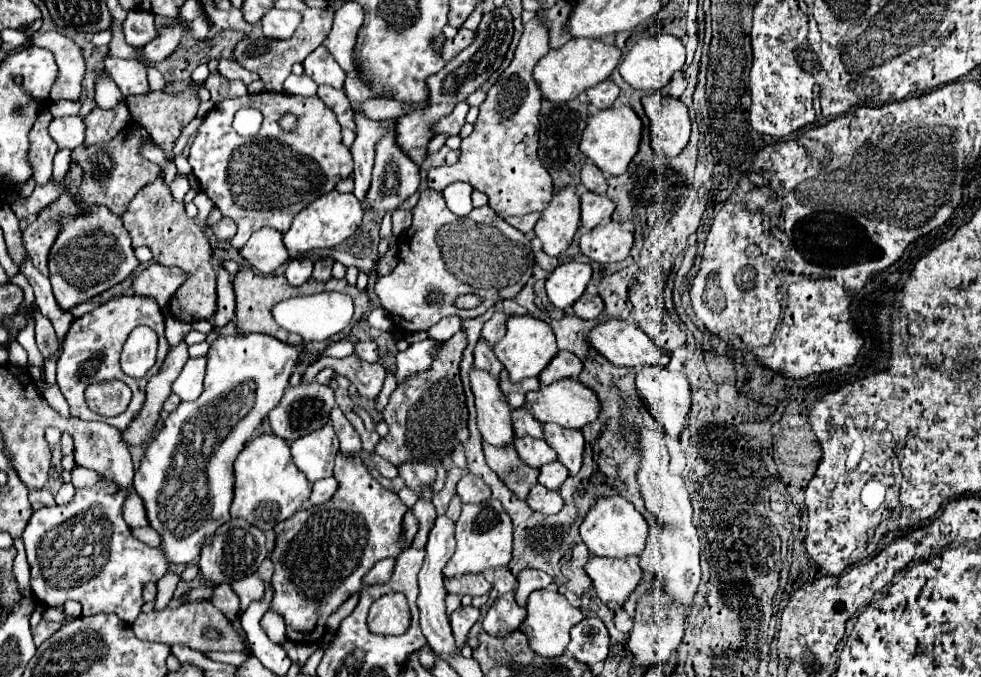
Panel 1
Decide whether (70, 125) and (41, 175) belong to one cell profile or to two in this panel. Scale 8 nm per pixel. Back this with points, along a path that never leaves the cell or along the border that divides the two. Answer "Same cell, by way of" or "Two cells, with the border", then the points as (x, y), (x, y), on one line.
Two cells, with the border (54, 118), (54, 120), (50, 123), (49, 126), (49, 134), (53, 137), (53, 140), (55, 140), (55, 142), (59, 145), (60, 149)

